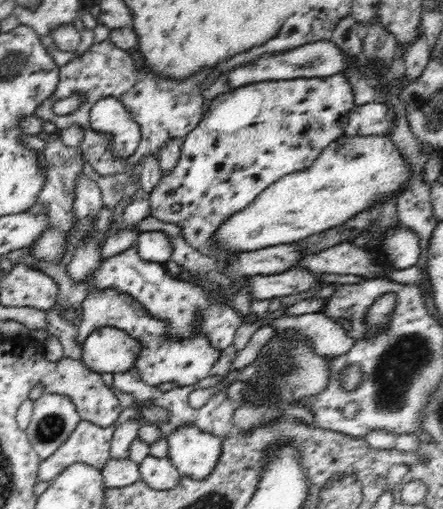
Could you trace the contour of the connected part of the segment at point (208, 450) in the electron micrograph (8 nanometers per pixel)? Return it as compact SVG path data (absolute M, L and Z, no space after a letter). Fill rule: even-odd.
M184 423L166 436L167 457L180 476L204 478L219 457L223 437L200 430L194 423Z

